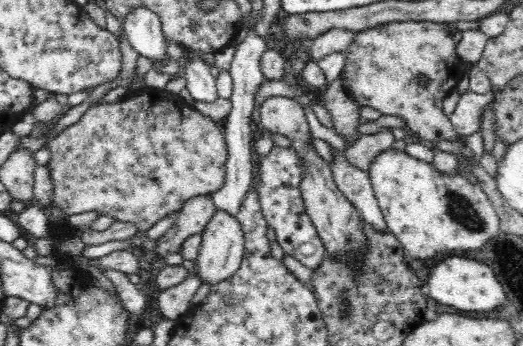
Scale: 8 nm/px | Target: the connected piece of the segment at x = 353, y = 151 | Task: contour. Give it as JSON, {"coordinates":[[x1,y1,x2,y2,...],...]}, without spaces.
{"coordinates":[[384,127,375,134,360,136,342,154,346,162,359,170,368,172,377,154,389,150,394,141,393,129]]}

